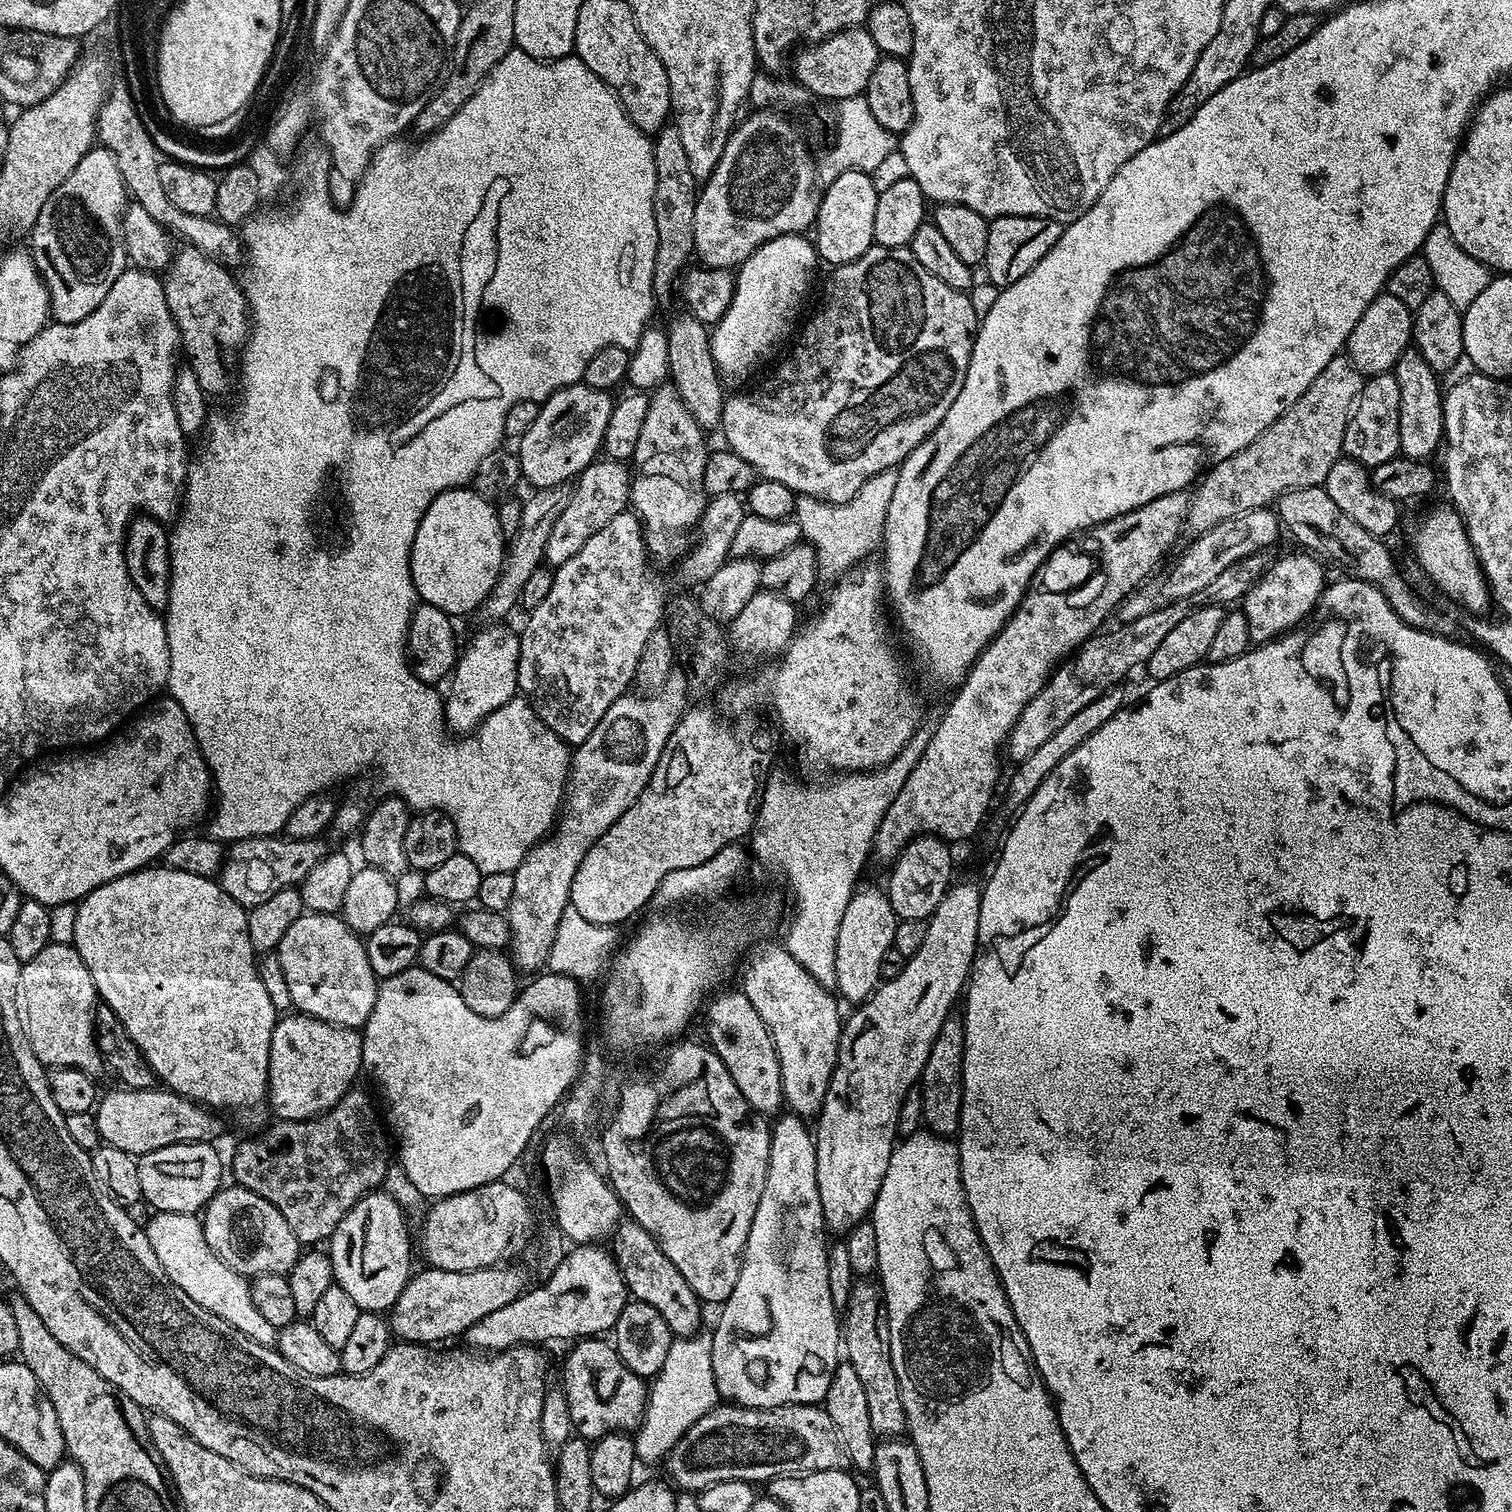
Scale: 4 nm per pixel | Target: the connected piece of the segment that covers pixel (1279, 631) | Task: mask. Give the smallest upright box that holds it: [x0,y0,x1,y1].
[1242,555,1326,645]

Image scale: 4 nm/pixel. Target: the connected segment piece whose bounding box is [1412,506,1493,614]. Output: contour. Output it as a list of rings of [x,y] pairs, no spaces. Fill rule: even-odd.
[[[1432,508],[1420,520],[1416,528],[1416,537],[1412,544],[1416,547],[1416,560],[1420,568],[1453,600],[1461,604],[1472,614],[1484,614],[1493,603],[1492,592],[1488,588],[1488,580],[1484,576],[1482,566],[1474,554],[1474,546],[1466,534],[1466,526],[1455,508]]]

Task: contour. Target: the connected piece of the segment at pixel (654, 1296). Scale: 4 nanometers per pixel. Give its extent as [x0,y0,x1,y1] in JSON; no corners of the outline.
[614,1222,702,1337]

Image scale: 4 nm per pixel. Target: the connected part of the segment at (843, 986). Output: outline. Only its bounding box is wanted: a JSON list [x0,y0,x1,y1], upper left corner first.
[834,888,898,1006]

